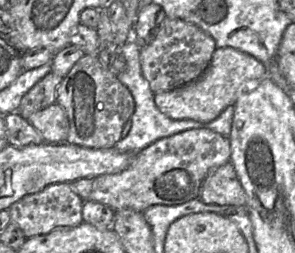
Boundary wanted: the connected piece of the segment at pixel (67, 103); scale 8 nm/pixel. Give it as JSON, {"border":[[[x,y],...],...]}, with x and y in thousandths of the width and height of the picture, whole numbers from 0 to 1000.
{"border":[[[285,213],[210,308],[190,352],[190,407],[220,439],[234,514],[220,561],[298,585],[380,585],[414,542],[427,478],[454,439],[454,391],[434,348],[414,332],[383,277],[356,273],[325,217]]]}

